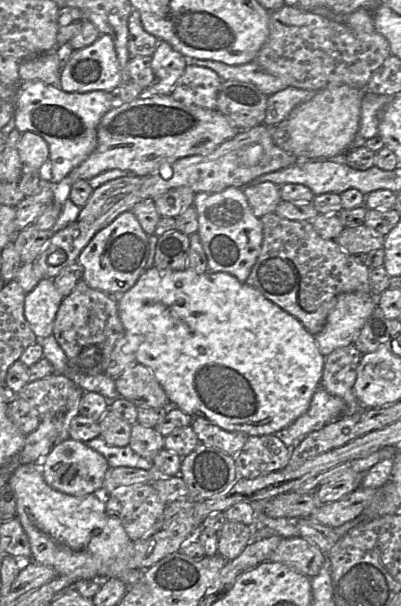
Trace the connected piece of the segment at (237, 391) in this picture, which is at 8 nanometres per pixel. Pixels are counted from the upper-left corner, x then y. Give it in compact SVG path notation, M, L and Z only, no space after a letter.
M153 266L145 269L135 285L118 297L117 303L125 336L134 336L137 339L137 363L145 365L152 371L166 392L171 406L181 409L193 418L204 417L224 430L241 432L247 436L275 434L309 409L315 391L321 386L325 356L320 352L315 336L308 332L297 318L268 300L259 290L246 282L240 282L227 272L197 273L189 267L174 271Z

